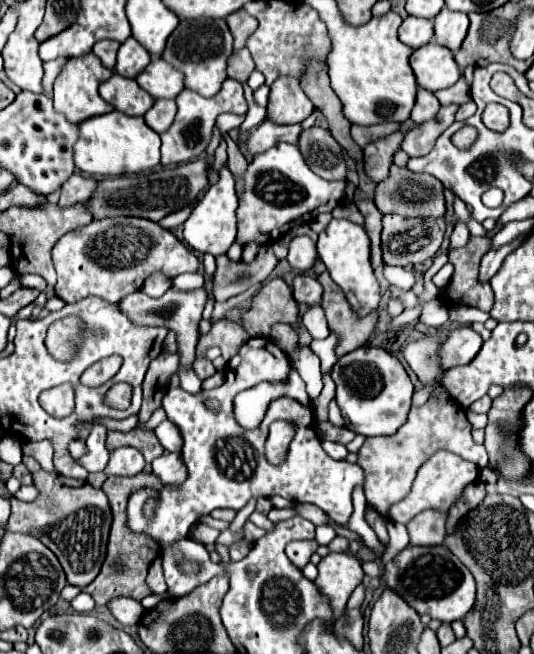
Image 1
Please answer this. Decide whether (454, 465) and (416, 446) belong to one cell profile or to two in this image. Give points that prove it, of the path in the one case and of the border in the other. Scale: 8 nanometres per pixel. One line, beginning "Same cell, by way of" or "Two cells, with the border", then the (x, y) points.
Two cells, with the border (387, 519), (389, 509), (411, 492), (418, 470), (438, 450), (444, 449), (456, 453), (480, 468)

